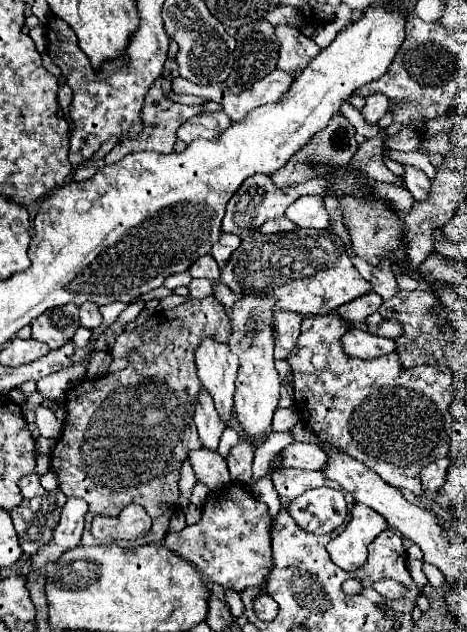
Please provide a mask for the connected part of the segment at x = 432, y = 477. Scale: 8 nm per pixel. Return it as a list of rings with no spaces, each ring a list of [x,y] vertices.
[[[442,457],[442,459],[436,459],[434,463],[430,463],[428,467],[424,467],[420,471],[420,479],[422,479],[422,487],[430,493],[436,493],[442,485],[444,485],[444,479],[446,479],[446,471],[450,467],[450,459],[448,457]]]

